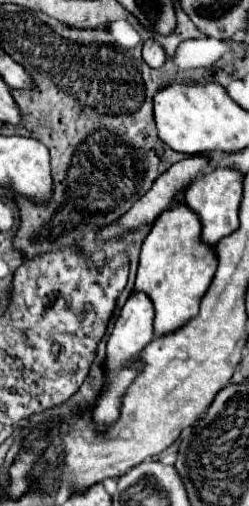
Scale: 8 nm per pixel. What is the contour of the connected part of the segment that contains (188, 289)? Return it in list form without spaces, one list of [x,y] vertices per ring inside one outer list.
[[[186,205],[164,211],[146,237],[140,253],[138,275],[133,291],[142,291],[154,301],[154,335],[178,331],[188,319],[198,315],[202,295],[210,287],[216,271],[214,247],[200,241],[200,221]]]

